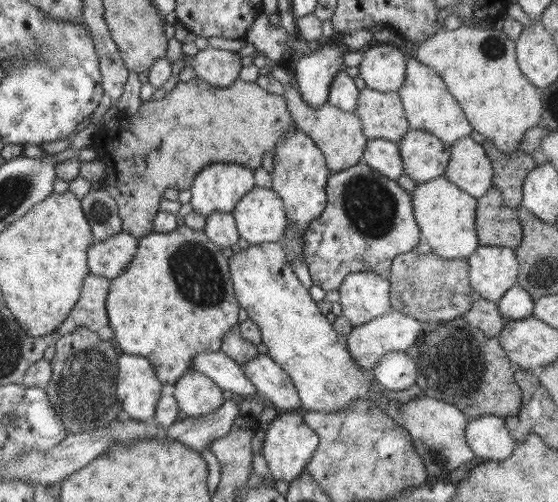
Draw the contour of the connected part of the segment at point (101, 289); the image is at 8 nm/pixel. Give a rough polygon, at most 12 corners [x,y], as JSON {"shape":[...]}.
{"shape":[[87,274],[81,297],[56,330],[85,327],[114,338],[105,300],[111,280]]}

